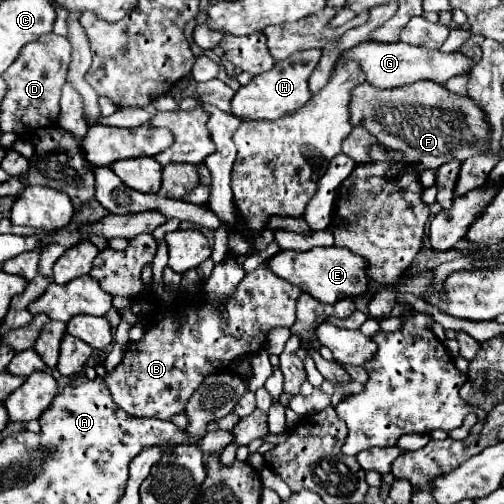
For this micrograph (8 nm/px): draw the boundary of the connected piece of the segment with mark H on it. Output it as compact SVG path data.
M319 49L299 51L287 57L285 61L279 61L271 71L253 77L251 83L239 87L239 91L231 99L231 113L241 121L277 121L301 109L311 99L311 93L307 89L307 79L315 69L319 57L321 57Z

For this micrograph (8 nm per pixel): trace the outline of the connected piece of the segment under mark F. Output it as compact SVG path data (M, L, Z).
M419 81L393 89L377 89L361 83L351 91L351 125L367 129L381 145L403 151L417 171L437 169L451 159L465 161L487 145L483 111L469 97L451 95L443 85Z

